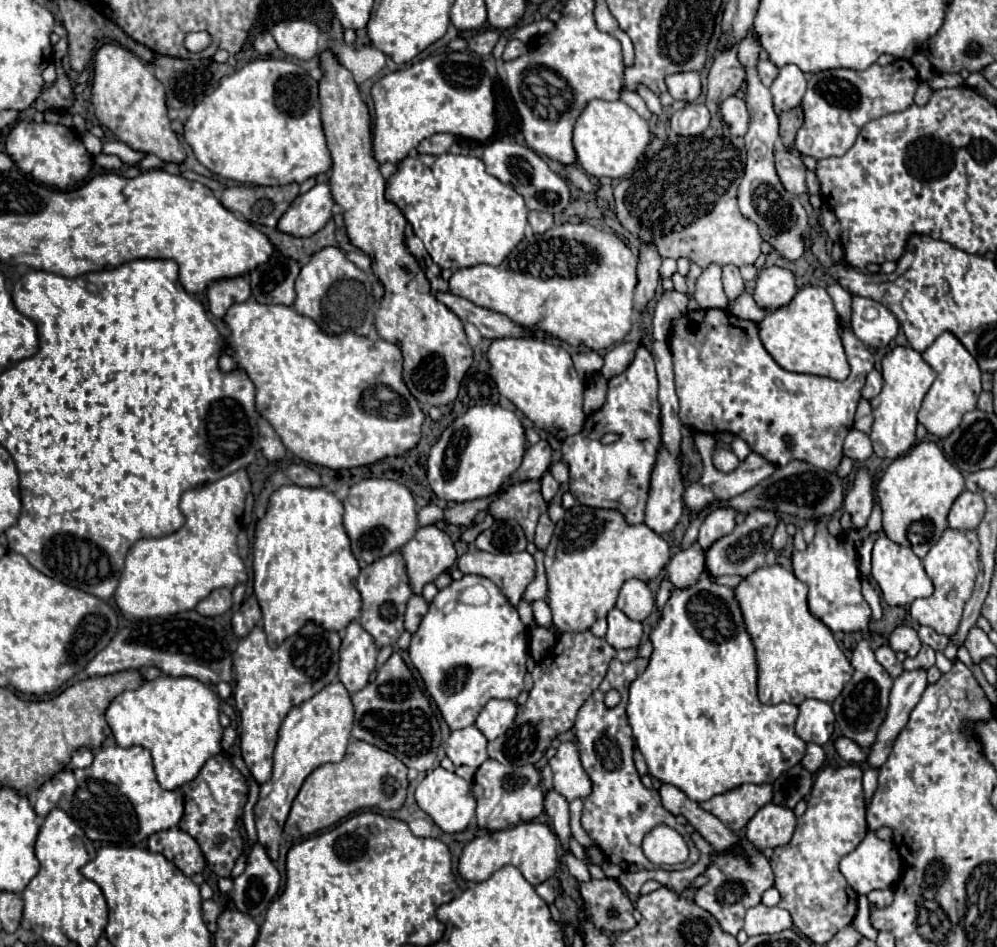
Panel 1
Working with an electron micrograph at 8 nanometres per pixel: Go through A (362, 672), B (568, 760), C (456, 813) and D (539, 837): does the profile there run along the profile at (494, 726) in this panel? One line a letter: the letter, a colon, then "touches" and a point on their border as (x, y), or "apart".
A: apart
B: apart
C: apart
D: apart

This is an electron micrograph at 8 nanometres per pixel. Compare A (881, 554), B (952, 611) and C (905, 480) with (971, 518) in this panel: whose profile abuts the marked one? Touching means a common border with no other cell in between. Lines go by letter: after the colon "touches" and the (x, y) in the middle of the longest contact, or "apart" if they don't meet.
A: apart
B: touches (961, 530)
C: touches (951, 506)

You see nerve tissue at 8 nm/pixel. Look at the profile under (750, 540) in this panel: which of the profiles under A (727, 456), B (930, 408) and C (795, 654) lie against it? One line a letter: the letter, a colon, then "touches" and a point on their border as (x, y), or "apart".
A: apart
B: apart
C: touches (755, 570)

